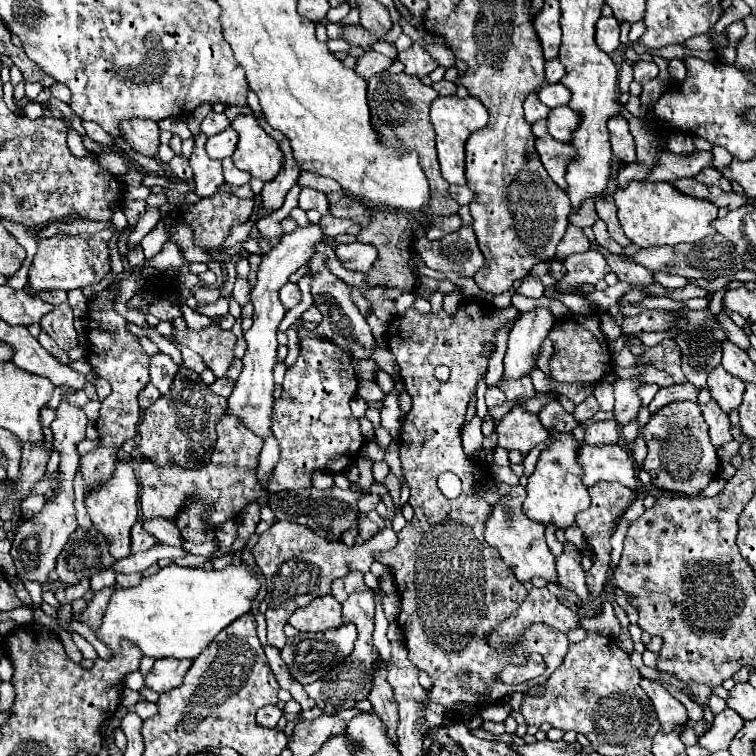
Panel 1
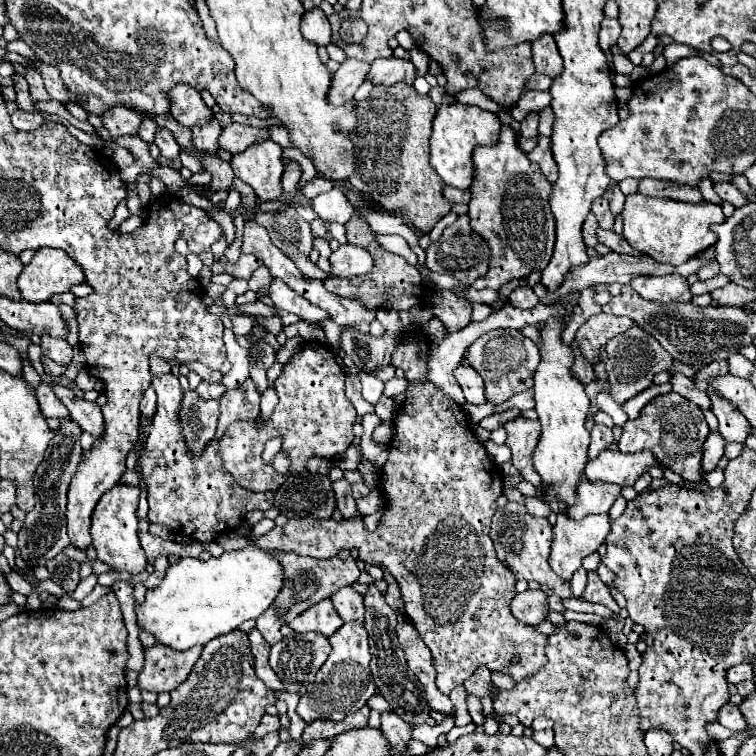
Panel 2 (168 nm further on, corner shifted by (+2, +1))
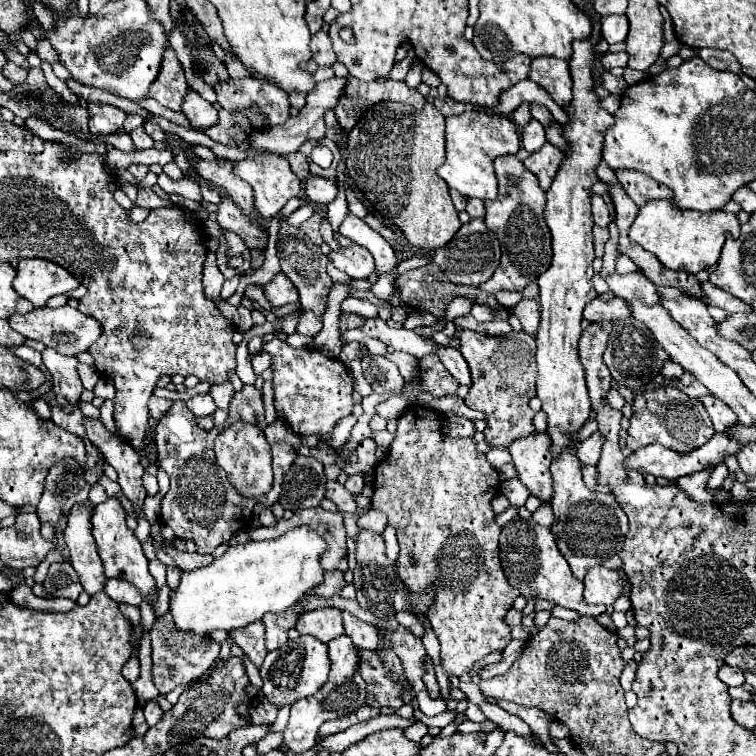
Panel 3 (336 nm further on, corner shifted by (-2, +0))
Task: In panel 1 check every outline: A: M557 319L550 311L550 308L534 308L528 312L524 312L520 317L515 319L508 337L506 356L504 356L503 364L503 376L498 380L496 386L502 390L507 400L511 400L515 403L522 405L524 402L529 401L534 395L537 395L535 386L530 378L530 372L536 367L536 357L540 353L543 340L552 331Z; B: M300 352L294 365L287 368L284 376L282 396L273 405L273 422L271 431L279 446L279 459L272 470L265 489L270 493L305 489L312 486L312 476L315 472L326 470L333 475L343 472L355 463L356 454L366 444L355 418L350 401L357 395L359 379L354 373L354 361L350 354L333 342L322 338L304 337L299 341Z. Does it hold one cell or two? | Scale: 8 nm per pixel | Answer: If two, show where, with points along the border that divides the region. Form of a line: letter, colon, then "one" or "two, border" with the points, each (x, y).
A: two, border (504, 374), (507, 378), (511, 379), (529, 375)
B: one

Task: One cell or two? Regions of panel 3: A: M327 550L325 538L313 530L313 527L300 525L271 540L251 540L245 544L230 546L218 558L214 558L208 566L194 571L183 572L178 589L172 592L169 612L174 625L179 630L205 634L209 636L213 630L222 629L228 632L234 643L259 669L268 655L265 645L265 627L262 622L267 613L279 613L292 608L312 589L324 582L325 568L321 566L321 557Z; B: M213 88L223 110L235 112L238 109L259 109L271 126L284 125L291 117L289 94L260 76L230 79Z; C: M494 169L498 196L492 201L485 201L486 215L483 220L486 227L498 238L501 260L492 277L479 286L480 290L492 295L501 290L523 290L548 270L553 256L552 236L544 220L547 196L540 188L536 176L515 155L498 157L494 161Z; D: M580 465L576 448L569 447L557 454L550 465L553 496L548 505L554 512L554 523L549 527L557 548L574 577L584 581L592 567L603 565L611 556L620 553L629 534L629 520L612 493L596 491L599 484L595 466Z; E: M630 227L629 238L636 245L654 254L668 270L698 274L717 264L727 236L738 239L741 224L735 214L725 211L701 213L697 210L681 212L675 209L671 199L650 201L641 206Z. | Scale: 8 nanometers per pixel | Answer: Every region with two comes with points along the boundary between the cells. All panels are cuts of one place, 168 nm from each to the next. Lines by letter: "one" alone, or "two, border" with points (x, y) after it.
A: two, border (260, 620), (251, 621), (228, 632)
B: one
C: one
D: two, border (581, 466), (580, 472), (583, 482), (589, 488), (595, 490)
E: one

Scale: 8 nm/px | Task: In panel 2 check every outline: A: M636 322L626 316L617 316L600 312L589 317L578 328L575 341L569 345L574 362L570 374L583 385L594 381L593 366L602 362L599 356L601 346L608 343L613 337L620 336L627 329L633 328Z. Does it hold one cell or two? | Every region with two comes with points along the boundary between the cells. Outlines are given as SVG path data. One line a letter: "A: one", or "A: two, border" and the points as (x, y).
A: two, border (575, 341), (579, 345), (583, 356), (593, 365)

